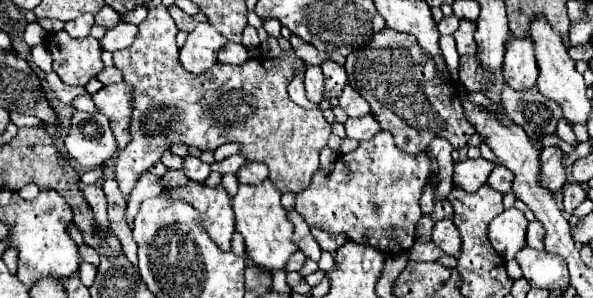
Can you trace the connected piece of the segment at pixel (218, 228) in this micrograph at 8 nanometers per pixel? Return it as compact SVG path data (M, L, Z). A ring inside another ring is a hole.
M188 182L180 188L164 190L166 196L172 200L184 200L192 204L200 212L200 220L208 236L216 242L222 252L230 252L230 242L234 234L234 212L232 212L232 198L226 194L222 186L208 188L206 184Z

